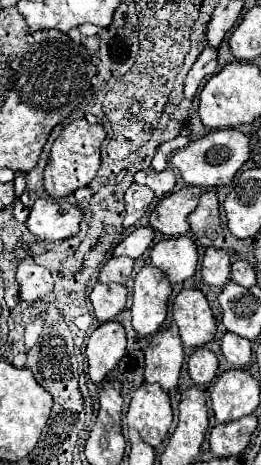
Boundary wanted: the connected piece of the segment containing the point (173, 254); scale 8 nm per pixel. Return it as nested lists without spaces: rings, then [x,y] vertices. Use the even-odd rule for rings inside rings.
[[[170,237],[154,245],[150,253],[152,263],[164,271],[170,283],[182,283],[196,271],[198,251],[190,237]],[[194,259],[194,261],[192,261]]]

